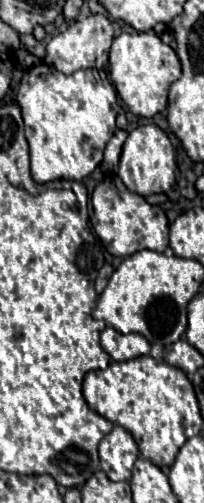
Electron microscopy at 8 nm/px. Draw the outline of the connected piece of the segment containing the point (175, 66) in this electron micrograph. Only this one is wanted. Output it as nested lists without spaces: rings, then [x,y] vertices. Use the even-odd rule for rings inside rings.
[[[124,32],[114,38],[110,48],[110,80],[132,114],[152,118],[154,114],[162,112],[168,104],[168,88],[178,78],[180,60],[176,52],[154,32]]]

